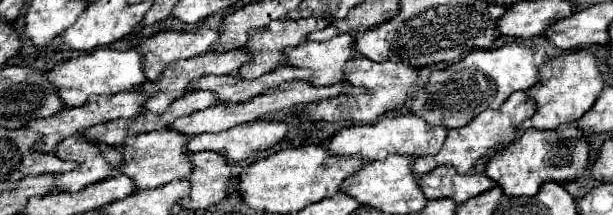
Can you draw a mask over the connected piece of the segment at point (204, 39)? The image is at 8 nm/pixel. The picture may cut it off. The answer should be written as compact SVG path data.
M196 29L164 31L148 39L142 39L138 49L144 51L144 59L148 59L146 67L148 81L156 81L162 75L162 71L178 59L190 59L208 53L218 37L220 37L218 29Z

